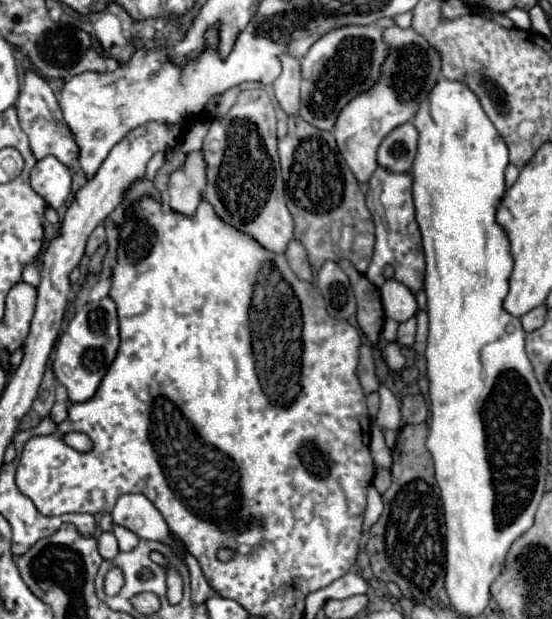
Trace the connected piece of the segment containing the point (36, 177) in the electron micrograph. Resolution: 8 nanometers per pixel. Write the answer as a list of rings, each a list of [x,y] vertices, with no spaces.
[[[47,156],[31,170],[31,188],[45,198],[51,208],[61,208],[71,190],[71,172],[55,156]]]

